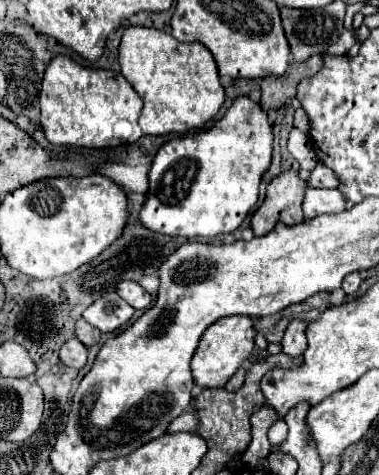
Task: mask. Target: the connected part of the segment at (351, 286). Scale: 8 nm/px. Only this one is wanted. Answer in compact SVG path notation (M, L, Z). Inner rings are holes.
M350 273L350 275L346 275L346 277L344 277L344 283L342 283L342 289L346 291L346 295L356 293L358 287L360 287L360 281L362 281L360 273Z

